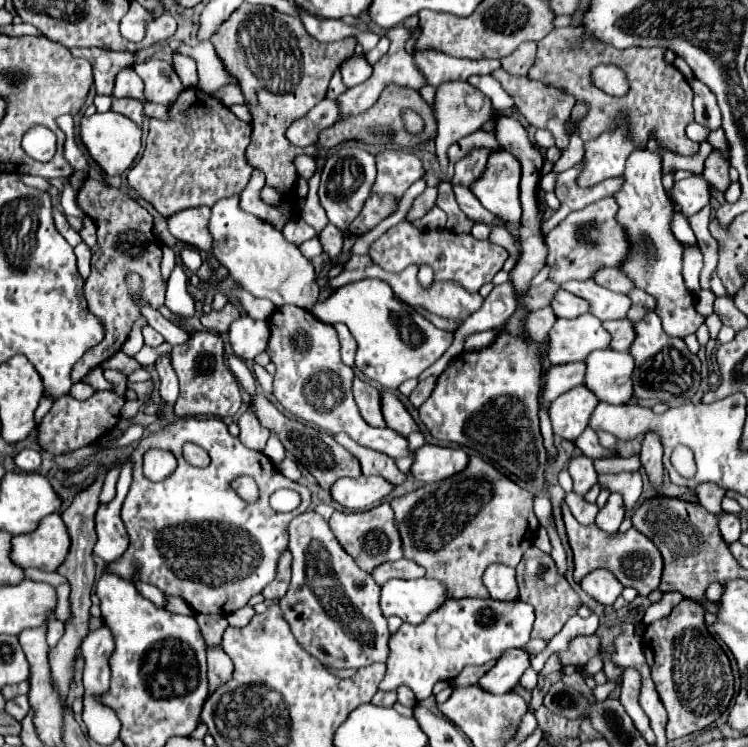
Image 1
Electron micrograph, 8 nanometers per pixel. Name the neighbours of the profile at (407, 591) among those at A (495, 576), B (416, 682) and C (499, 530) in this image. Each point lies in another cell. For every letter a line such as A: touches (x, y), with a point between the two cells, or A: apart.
A: apart
B: touches (426, 616)
C: touches (442, 581)

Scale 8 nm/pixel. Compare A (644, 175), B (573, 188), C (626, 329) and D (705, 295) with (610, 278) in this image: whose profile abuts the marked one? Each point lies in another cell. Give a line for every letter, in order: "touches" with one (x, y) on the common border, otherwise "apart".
A: touches (628, 276)
B: apart
C: apart
D: apart

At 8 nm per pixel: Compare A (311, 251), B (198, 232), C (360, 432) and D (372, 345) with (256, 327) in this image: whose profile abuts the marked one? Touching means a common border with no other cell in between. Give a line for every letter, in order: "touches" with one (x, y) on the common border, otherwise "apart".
A: apart
B: apart
C: touches (268, 336)
D: apart

